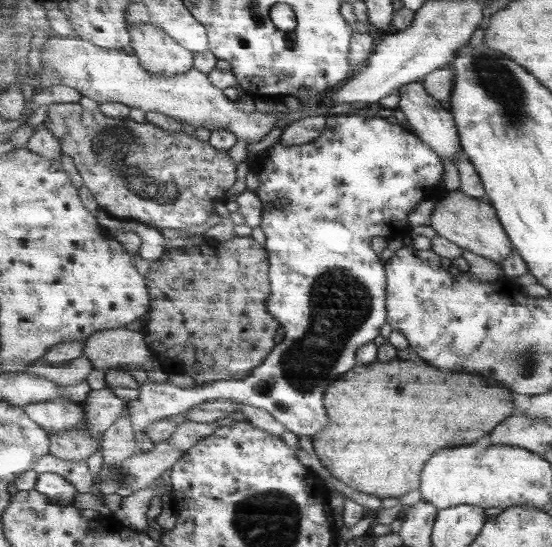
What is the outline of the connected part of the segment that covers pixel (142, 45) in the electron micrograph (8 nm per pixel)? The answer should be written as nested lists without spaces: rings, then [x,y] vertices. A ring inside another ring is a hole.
[[[130,25],[135,55],[144,69],[152,74],[176,76],[195,67],[195,55],[180,46],[161,27],[155,25]]]

